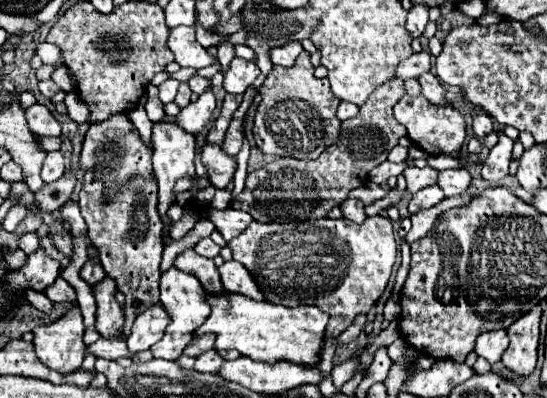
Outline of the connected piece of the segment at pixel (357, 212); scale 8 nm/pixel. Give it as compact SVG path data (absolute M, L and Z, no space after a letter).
M346 198L342 204L340 204L340 210L344 214L344 218L360 224L366 220L366 212L364 212L364 204L356 198Z

